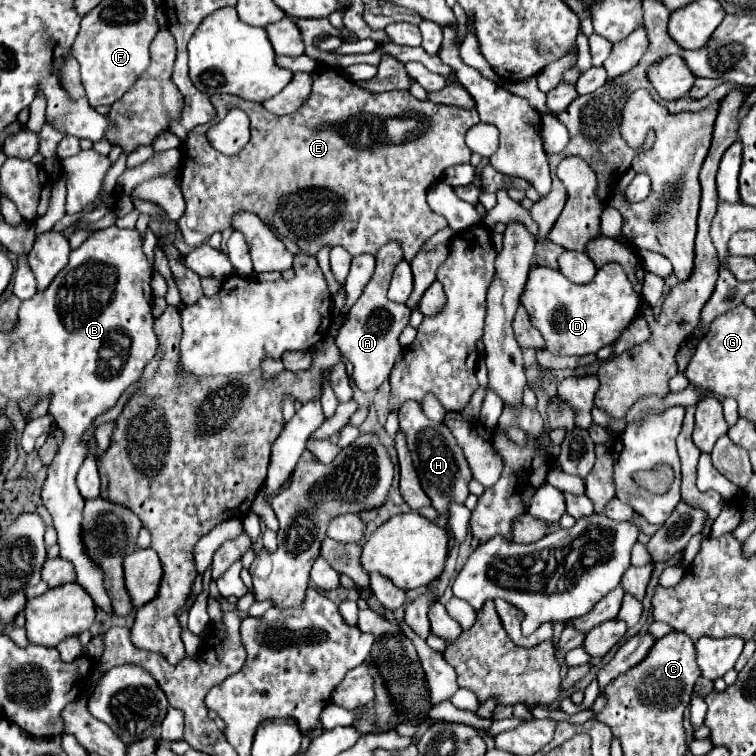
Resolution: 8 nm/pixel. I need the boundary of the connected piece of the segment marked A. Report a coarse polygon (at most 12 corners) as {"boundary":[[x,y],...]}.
{"boundary":[[398,243],[336,333],[362,391],[376,391],[400,355],[410,309],[386,297]]}

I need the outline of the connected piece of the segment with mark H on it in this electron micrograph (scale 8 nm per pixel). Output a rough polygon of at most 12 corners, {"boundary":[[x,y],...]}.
{"boundary":[[418,403],[398,411],[422,489],[446,525],[472,479],[450,429]]}

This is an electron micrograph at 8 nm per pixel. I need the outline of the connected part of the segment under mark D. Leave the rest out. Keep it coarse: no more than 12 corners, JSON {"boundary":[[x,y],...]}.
{"boundary":[[534,265],[520,303],[554,355],[614,343],[640,311],[624,269]]}

